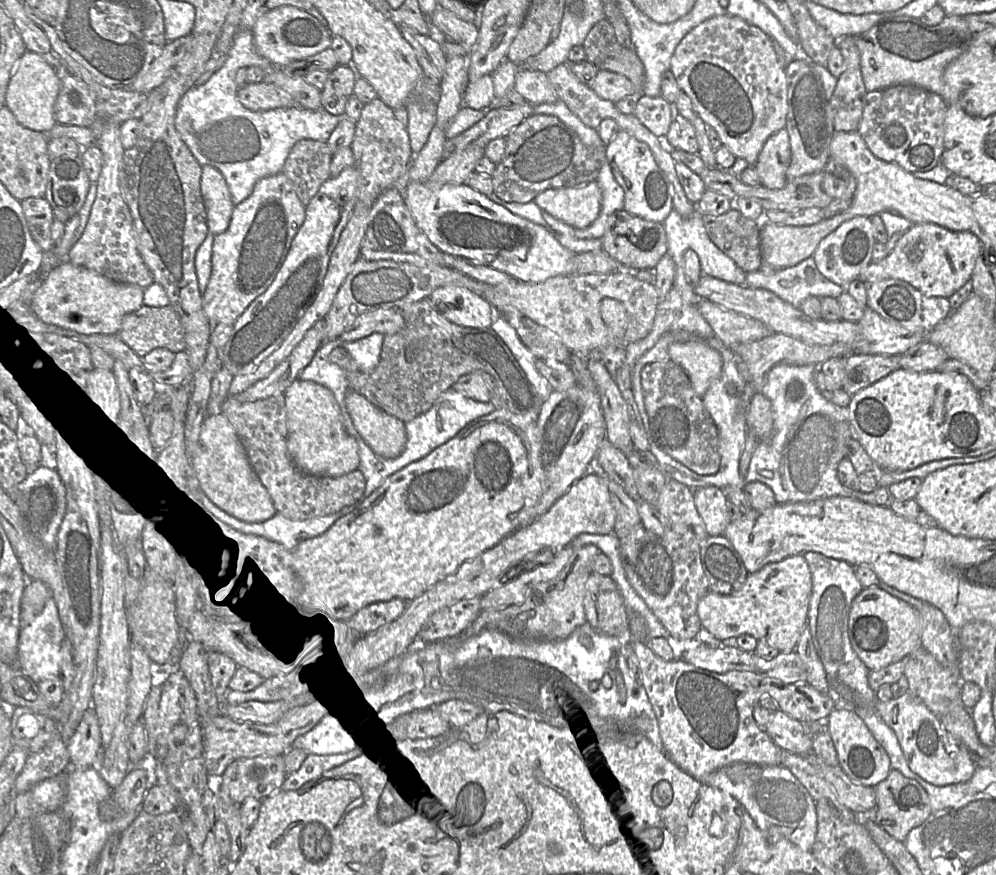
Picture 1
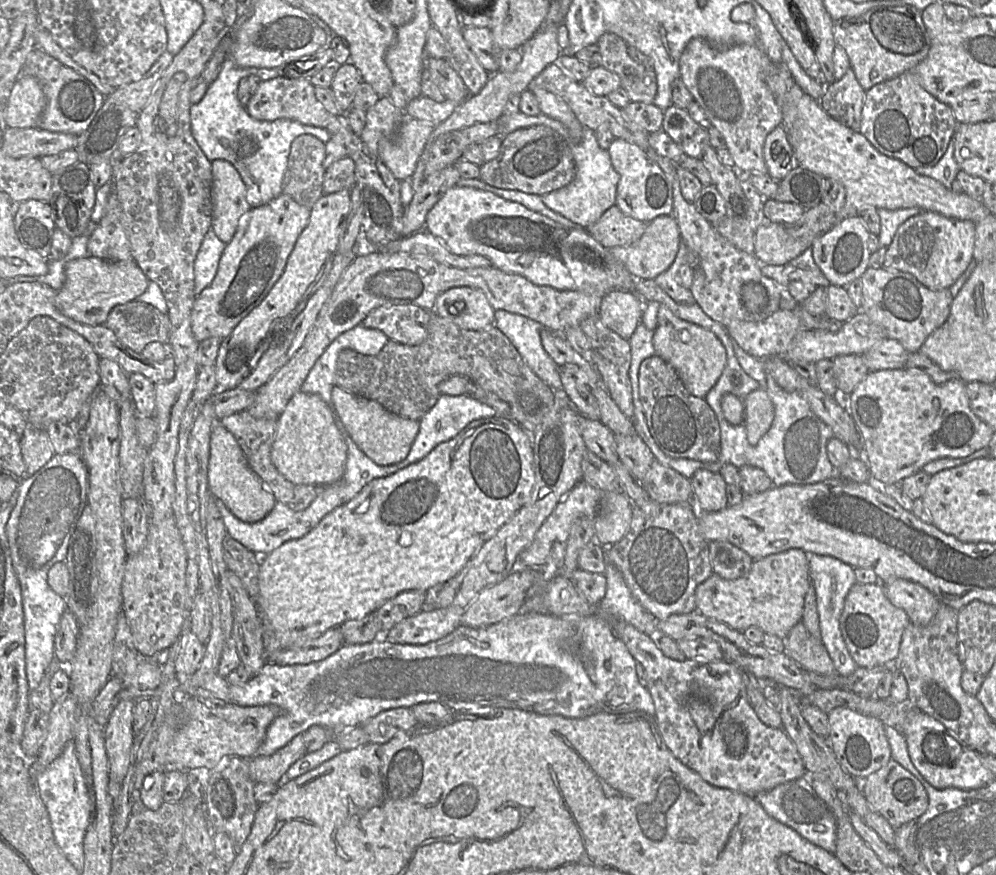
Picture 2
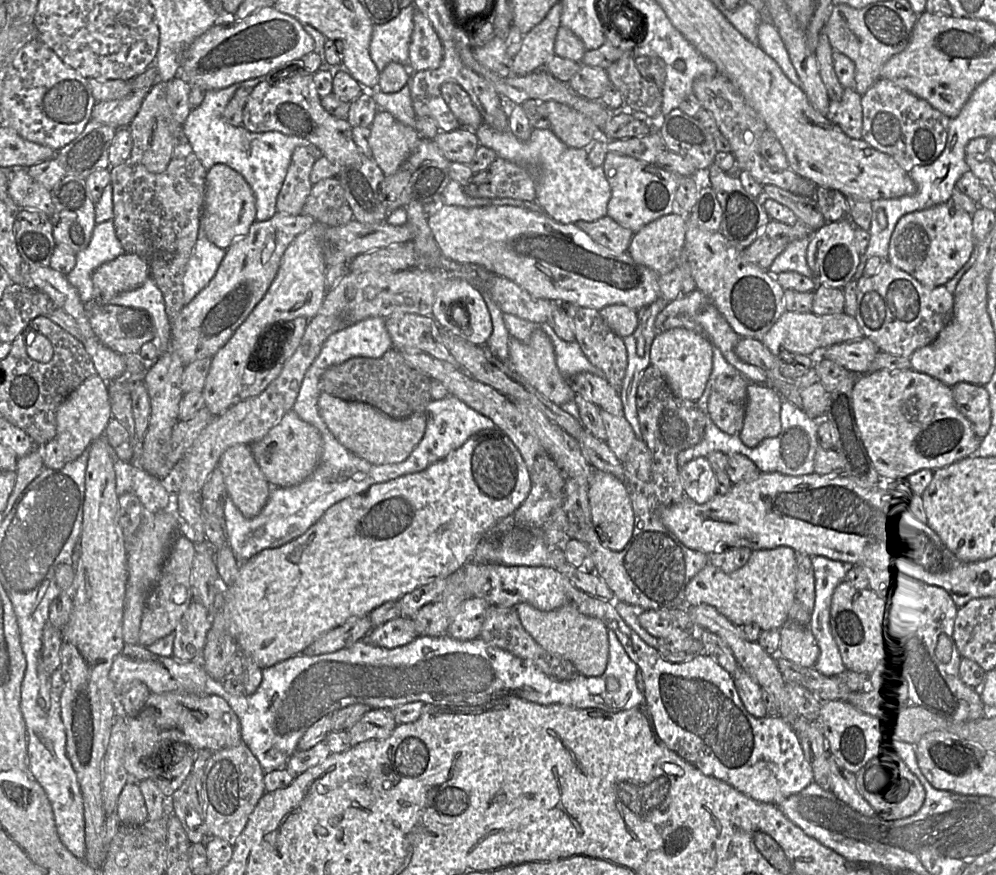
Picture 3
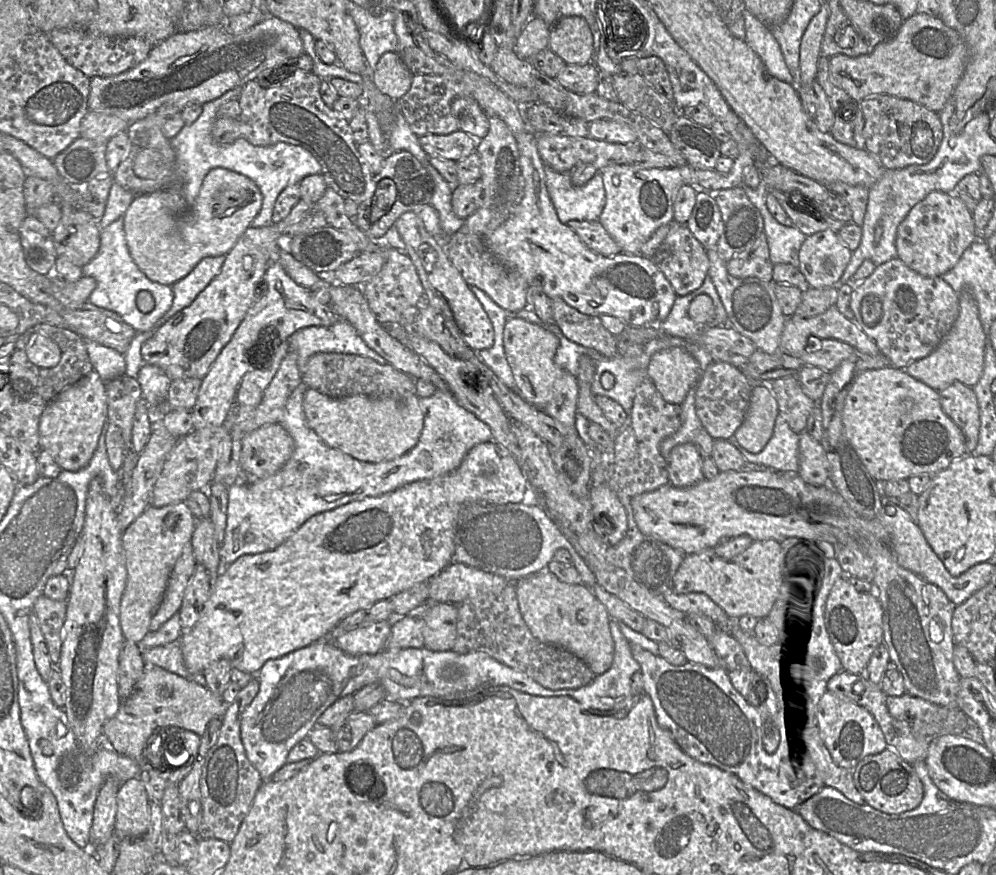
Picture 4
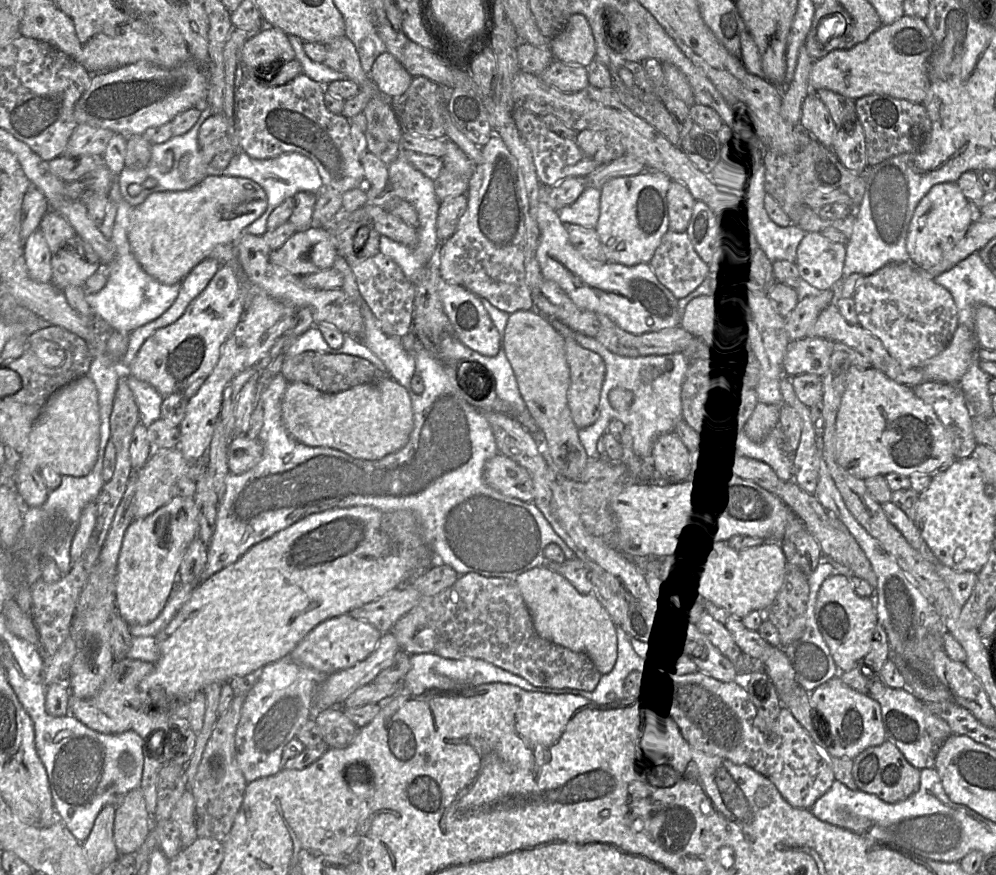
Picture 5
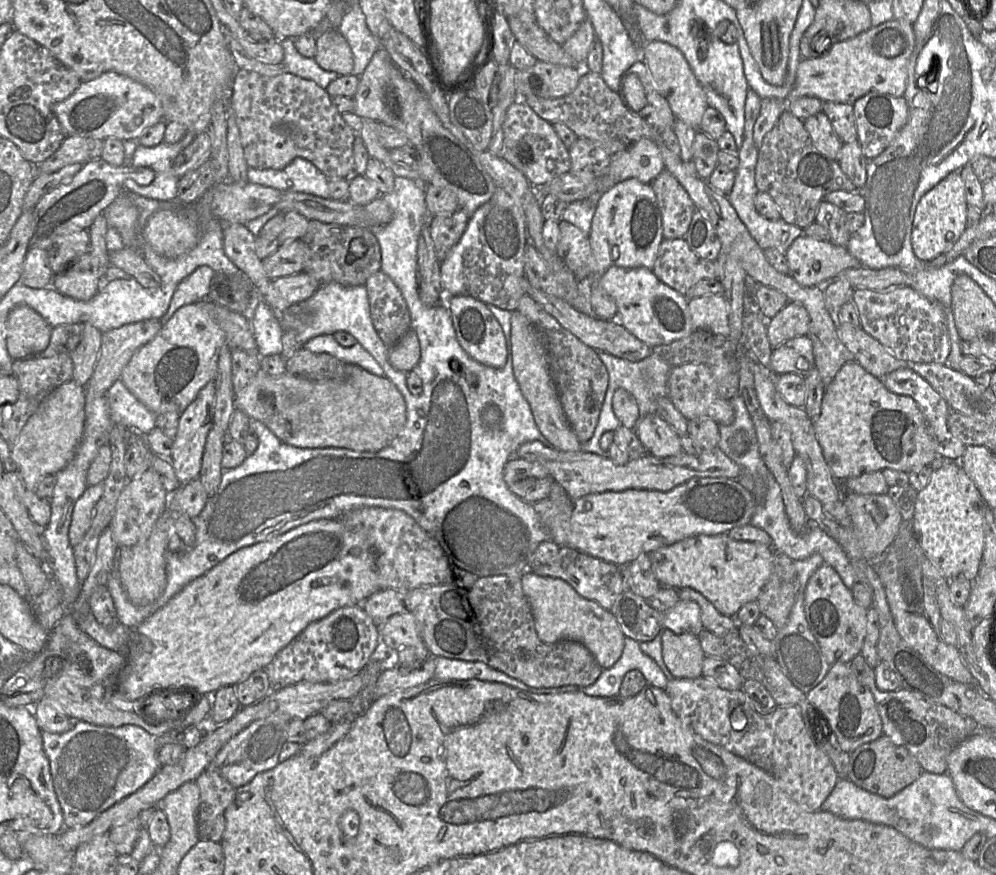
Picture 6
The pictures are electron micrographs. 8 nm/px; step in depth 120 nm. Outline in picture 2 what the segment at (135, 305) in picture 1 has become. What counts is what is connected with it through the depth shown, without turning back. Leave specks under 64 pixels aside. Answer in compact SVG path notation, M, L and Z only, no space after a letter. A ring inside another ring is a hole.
M86 256L73 259L66 264L65 281L56 292L54 304L63 315L83 324L101 325L105 322L110 311L119 304L136 300L145 292L150 280L134 260L108 261L101 258Z

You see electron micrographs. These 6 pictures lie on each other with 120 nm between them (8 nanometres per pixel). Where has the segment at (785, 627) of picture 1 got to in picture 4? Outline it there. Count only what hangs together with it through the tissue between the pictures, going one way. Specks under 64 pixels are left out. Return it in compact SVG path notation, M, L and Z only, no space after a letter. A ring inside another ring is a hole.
M775 540L755 541L731 560L718 557L714 548L685 555L672 579L676 593L704 593L736 621L745 615L767 618L787 587L785 546Z

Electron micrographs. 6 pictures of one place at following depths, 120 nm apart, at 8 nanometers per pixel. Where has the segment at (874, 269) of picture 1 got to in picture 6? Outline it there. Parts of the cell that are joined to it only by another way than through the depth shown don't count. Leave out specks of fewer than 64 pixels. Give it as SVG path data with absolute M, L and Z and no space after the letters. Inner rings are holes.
M960 171L951 172L919 201L912 224L911 243L916 257L932 261L951 249L967 228L968 204Z

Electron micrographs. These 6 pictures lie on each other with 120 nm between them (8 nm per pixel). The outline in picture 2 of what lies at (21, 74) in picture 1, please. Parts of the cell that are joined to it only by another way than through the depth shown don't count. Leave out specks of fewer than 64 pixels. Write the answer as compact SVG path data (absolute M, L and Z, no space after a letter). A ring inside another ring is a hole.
M20 75L16 80L5 108L7 128L37 127L46 106L46 97L38 80Z

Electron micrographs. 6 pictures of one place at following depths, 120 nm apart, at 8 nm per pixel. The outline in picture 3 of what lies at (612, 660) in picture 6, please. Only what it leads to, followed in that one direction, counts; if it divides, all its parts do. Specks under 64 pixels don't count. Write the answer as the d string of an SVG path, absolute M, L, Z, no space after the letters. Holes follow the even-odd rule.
M519 603L516 611L530 636L547 652L570 661L580 675L599 676L605 671L609 655L608 628L600 619L587 616L571 605L541 611L528 603Z

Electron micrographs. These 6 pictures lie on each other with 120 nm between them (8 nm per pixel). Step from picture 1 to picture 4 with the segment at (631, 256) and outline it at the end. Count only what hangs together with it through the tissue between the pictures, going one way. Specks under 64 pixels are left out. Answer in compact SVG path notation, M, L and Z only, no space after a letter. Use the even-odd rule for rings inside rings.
M571 220L567 225L590 250L606 257L615 256L621 252L620 246L614 241L598 220Z

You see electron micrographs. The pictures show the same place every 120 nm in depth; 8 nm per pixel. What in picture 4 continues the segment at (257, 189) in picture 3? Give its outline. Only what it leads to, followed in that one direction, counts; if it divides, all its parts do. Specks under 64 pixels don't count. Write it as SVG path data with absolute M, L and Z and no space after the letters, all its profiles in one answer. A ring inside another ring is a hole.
M237 87L201 105L202 113L197 120L185 125L170 140L176 156L174 186L170 189L180 188L188 204L192 205L199 194L205 176L211 169L219 167L243 174L258 186L263 196L262 207L250 226L264 227L272 224L274 205L279 194L287 186L300 183L308 175L321 174L322 168L308 150L298 145L278 142L269 146L255 146L242 136L232 144L218 143L212 136L217 112L229 100L239 100L241 92L242 87Z

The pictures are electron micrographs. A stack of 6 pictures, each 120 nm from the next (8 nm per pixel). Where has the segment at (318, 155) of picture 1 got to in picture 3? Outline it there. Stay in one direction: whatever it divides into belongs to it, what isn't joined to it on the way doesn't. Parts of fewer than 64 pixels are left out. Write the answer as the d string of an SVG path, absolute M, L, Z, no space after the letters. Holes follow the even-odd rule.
M300 146L294 150L277 197L277 212L289 215L301 214L313 187L310 181L310 173L315 162L316 158L306 147Z

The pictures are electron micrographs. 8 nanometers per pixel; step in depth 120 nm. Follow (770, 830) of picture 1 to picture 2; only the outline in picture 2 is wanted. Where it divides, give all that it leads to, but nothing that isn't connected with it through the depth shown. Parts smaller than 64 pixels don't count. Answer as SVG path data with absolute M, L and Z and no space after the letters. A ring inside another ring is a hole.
M802 777L782 783L769 791L758 794L755 798L769 816L792 828L810 843L834 855L835 819L825 802L816 794L809 778Z

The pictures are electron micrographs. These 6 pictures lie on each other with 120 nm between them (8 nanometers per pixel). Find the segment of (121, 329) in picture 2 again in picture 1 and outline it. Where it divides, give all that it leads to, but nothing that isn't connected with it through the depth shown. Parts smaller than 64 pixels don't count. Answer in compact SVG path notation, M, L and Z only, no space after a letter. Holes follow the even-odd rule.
M142 305L126 314L118 335L140 357L155 348L166 348L174 354L186 349L181 318L171 305Z

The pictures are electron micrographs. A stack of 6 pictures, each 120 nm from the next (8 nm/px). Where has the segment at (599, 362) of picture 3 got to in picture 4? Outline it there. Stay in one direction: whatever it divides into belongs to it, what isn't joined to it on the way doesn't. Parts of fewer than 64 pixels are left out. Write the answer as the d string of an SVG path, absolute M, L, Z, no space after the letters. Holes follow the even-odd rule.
M560 298L551 301L553 321L569 340L606 357L618 353L617 337L602 325L599 316L583 314Z

